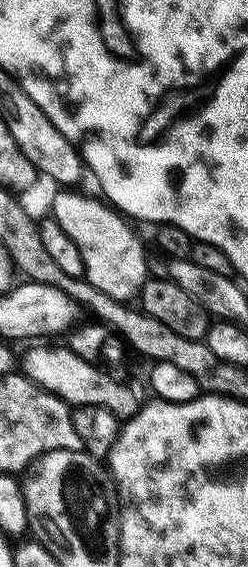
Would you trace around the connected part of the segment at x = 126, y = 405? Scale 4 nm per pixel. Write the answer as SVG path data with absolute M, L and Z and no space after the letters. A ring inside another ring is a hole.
M31 345L24 355L21 355L21 371L26 375L32 383L36 383L39 387L43 387L47 391L52 391L58 399L64 399L68 405L78 405L84 407L85 405L97 405L109 409L118 415L120 420L126 421L131 416L139 412L141 406L141 399L138 399L125 384L119 379L114 379L110 370L104 369L102 366L96 365L89 360L83 360L77 353L71 351L67 345L62 347L35 347L39 345Z

